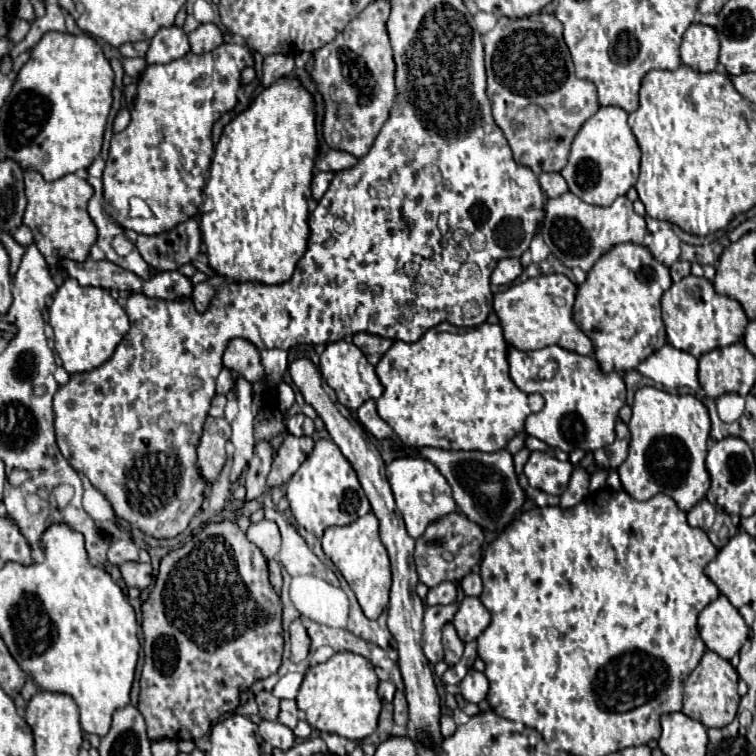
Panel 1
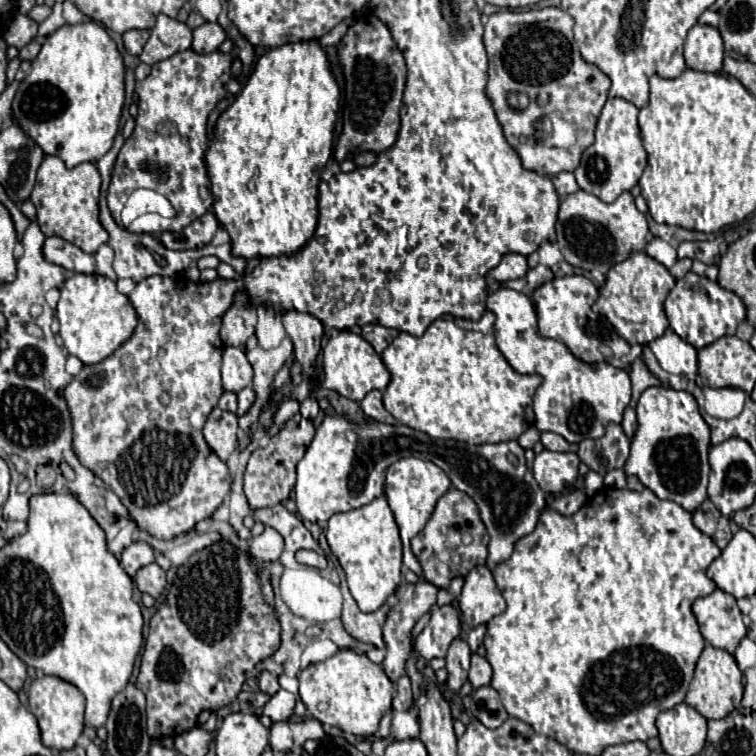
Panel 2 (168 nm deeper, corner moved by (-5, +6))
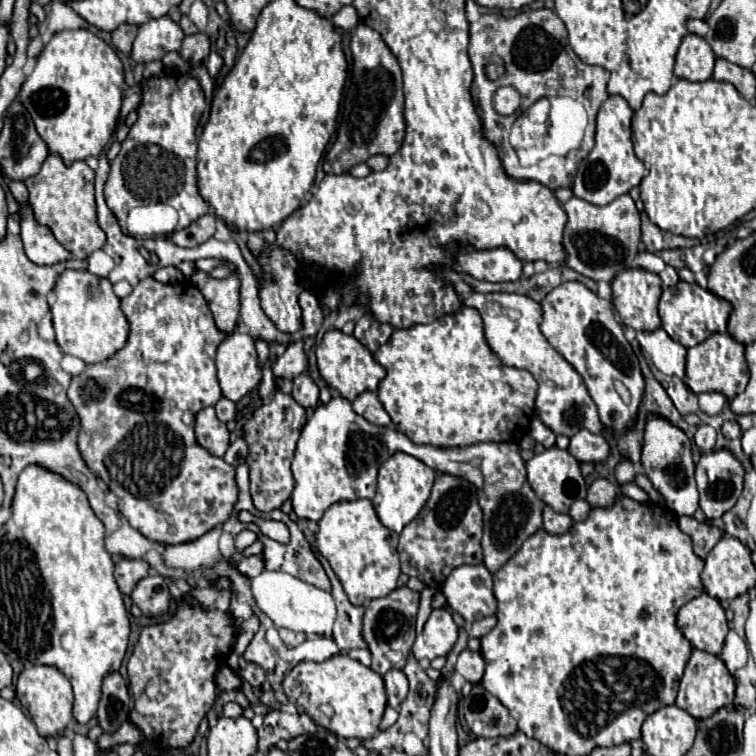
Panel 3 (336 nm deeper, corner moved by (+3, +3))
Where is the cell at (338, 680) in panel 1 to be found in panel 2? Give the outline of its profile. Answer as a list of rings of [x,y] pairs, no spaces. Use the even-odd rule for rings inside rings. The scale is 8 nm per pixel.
[[[340,650],[336,656],[310,664],[298,674],[300,682],[300,698],[308,708],[308,714],[320,720],[322,724],[330,724],[344,732],[356,736],[374,736],[380,724],[380,718],[386,710],[392,708],[394,698],[394,682],[384,674],[380,664],[374,664],[356,650]],[[326,702],[326,710],[318,710],[318,704]]]

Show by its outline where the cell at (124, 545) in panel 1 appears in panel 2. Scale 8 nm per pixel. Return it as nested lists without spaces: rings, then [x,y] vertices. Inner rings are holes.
[[[134,542],[134,544],[130,544],[122,552],[122,558],[120,558],[120,564],[122,564],[122,568],[126,570],[126,574],[130,578],[134,578],[136,572],[142,566],[152,564],[152,562],[154,562],[154,550],[146,542]]]

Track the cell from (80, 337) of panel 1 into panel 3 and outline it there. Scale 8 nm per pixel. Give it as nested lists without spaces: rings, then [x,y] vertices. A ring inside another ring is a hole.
[[[66,269],[56,281],[54,295],[56,303],[50,309],[56,343],[60,345],[62,353],[74,355],[84,363],[100,363],[124,347],[128,339],[128,321],[108,279],[96,277],[88,271]]]

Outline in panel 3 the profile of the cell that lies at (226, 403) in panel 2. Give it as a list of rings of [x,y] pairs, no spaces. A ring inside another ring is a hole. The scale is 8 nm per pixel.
[[[222,397],[222,399],[214,405],[214,409],[216,409],[218,419],[224,421],[224,423],[228,423],[230,419],[236,417],[236,403],[230,401],[230,399],[226,399],[226,397]]]

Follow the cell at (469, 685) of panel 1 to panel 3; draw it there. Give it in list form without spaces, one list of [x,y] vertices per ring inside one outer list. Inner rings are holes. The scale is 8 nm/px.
[[[464,649],[458,657],[456,671],[470,683],[480,683],[484,675],[484,659],[480,657],[478,651],[468,651]]]

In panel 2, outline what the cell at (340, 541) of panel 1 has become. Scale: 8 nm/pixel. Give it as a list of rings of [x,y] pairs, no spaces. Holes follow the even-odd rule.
[[[380,496],[356,510],[334,514],[326,526],[326,540],[346,572],[348,588],[360,610],[378,610],[402,582],[402,540],[386,498]]]

